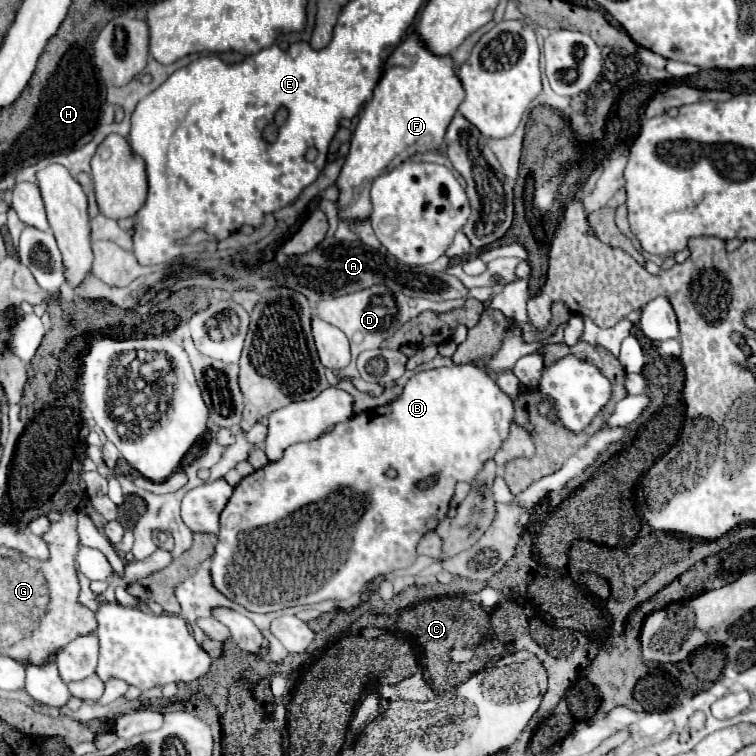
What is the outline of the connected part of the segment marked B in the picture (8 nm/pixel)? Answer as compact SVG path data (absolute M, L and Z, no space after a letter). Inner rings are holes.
M470 362L470 364L458 364L458 366L448 366L448 368L434 368L434 370L424 370L416 372L408 384L404 386L404 392L390 404L384 404L374 410L366 410L362 414L356 414L352 420L336 424L330 432L322 434L320 438L312 442L302 442L290 446L282 460L270 462L264 468L256 470L254 474L246 476L234 490L230 502L226 504L222 516L220 516L220 534L218 534L218 546L212 556L212 580L214 586L226 594L230 600L242 604L250 612L274 612L282 610L288 606L304 606L304 604L316 604L322 600L346 600L358 592L362 592L362 586L372 582L376 576L384 576L396 570L404 570L414 564L416 560L416 546L420 538L438 526L442 518L446 518L448 504L454 496L454 486L458 482L472 482L474 476L482 470L486 460L492 460L500 444L508 438L508 428L514 422L514 404L508 394L500 390L496 384L496 378L480 364L480 362ZM396 468L398 476L396 478L386 478L386 470ZM348 494L358 500L358 508L342 502L342 496Z

